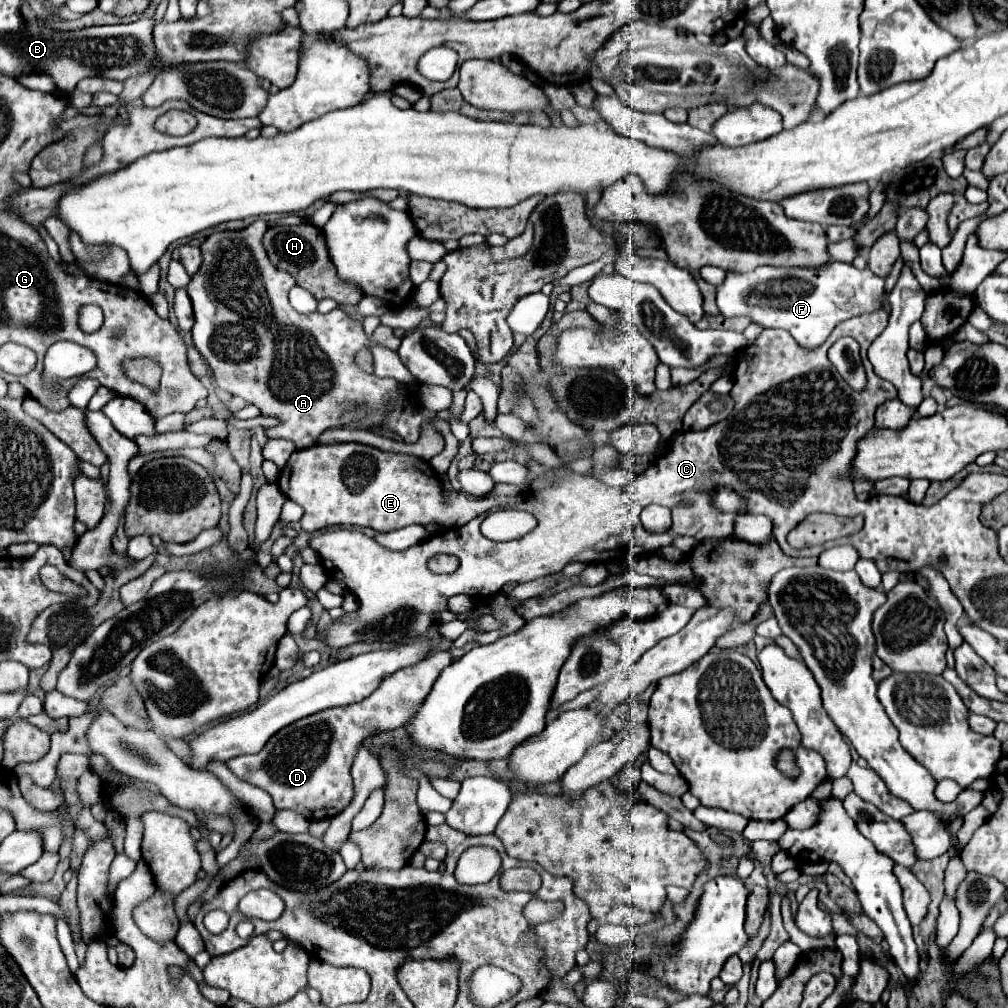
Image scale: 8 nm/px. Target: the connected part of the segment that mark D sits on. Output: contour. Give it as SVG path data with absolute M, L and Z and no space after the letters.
M435 652L431 658L415 666L401 668L387 676L365 700L329 708L325 712L321 710L305 720L297 720L289 728L277 732L259 754L231 758L227 768L239 780L265 790L273 798L277 810L289 808L303 814L307 820L331 818L353 798L351 764L363 740L403 726L413 710L421 706L441 670L451 662L453 656L449 652Z

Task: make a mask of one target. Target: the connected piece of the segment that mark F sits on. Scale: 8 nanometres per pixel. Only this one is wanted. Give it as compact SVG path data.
M831 262L825 268L817 268L817 270L761 266L747 274L729 274L727 272L725 282L721 286L717 286L717 304L723 312L723 316L727 316L727 318L751 316L753 322L757 322L765 328L785 328L787 332L791 332L791 336L797 340L797 344L807 350L815 350L817 346L821 346L829 338L831 330L845 318L885 310L883 300L885 300L885 280L873 276L867 268L857 270L853 264L845 264L845 262Z

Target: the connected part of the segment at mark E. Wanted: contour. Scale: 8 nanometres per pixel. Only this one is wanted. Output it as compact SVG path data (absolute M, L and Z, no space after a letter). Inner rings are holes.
M315 444L295 450L277 480L281 492L297 502L305 514L299 520L305 532L327 526L369 526L377 532L391 532L411 524L441 524L459 528L475 516L497 508L517 504L521 496L469 498L457 490L445 490L433 468L417 458L395 452L381 452L365 444Z

